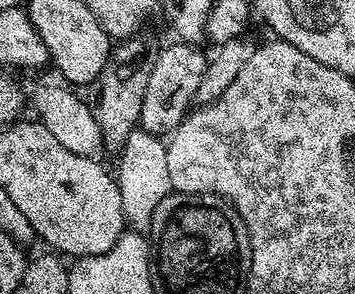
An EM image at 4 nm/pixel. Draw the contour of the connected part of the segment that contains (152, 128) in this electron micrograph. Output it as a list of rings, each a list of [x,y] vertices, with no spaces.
[[[173,42],[166,49],[159,51],[154,57],[152,78],[148,82],[148,94],[144,94],[144,106],[140,121],[141,131],[150,133],[154,138],[169,137],[186,119],[195,103],[194,95],[200,88],[200,78],[204,78],[204,70],[208,59],[201,47],[193,44]]]

